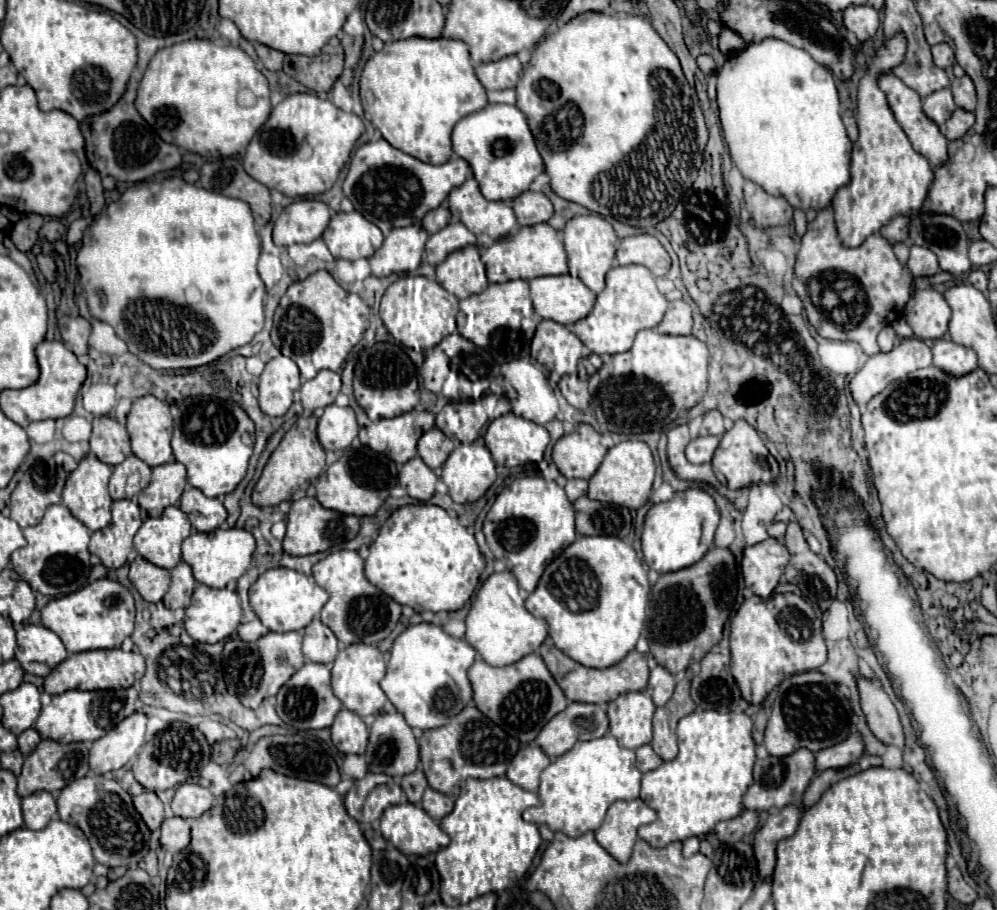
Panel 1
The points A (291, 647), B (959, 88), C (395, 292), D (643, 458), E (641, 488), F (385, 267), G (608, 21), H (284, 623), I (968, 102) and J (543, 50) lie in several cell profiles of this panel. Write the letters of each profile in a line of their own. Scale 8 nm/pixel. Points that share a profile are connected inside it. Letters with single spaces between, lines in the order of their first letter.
A
B I
C
D E
F
G J
H

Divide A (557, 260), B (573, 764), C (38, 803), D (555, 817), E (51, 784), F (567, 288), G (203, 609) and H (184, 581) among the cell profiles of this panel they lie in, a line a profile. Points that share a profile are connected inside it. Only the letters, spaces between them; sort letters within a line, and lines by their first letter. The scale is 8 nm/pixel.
A
B D
C
E
F
G
H

